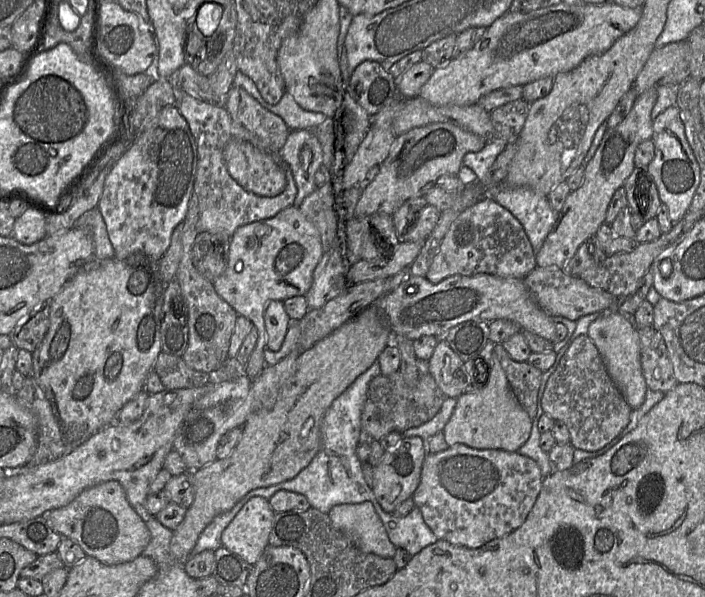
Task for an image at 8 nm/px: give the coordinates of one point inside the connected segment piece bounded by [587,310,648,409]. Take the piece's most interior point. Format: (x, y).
(615, 335)

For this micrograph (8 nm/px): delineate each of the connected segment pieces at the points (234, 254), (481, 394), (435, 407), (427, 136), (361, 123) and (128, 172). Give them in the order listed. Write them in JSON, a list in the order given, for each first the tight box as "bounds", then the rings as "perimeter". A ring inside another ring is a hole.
[{"bounds":[213,204,323,382],"perimeter":[[[294,204],[272,218],[239,227],[231,237],[227,266],[213,282],[213,287],[238,315],[248,318],[258,331],[256,346],[244,368],[251,382],[261,375],[266,366],[264,312],[268,303],[304,296],[312,285],[314,269],[323,254],[318,230]]]},{"bounds":[442,352,532,452],"perimeter":[[[494,352],[485,384],[477,390],[467,390],[457,398],[454,411],[442,433],[449,446],[465,444],[475,449],[500,449],[517,452],[528,440],[532,419],[513,393],[506,374]]]},{"bounds":[368,371,446,433],"perimeter":[[[400,371],[389,375],[380,374],[373,378],[368,386],[368,399],[389,415],[395,429],[401,433],[431,420],[439,412],[446,398],[429,373],[421,374],[415,387],[409,387],[405,383]]]},{"bounds":[355,122,487,217],"perimeter":[[[437,122],[431,125],[416,127],[397,136],[391,146],[388,157],[380,164],[381,169],[375,179],[367,183],[355,208],[356,217],[369,217],[375,213],[393,215],[408,199],[425,196],[436,186],[437,179],[443,175],[457,175],[463,166],[463,158],[469,152],[483,149],[487,141],[471,132],[449,123]]]},{"bounds":[332,83,371,164],"perimeter":[[[349,83],[345,84],[342,104],[332,119],[336,150],[344,151],[347,164],[356,154],[371,128],[371,116],[355,100],[351,94]]]},{"bounds":[98,105,198,262],"perimeter":[[[176,105],[162,109],[151,126],[139,132],[106,177],[98,208],[104,218],[115,258],[142,253],[156,262],[168,249],[174,229],[185,220],[198,164],[197,144]]]}]

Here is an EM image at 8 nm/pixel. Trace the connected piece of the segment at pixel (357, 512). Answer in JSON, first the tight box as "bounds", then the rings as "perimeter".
{"bounds":[327,502,396,558],"perimeter":[[[371,502],[339,504],[332,507],[327,515],[332,525],[346,534],[362,552],[374,554],[382,558],[394,557],[396,547],[388,538],[383,522]]]}

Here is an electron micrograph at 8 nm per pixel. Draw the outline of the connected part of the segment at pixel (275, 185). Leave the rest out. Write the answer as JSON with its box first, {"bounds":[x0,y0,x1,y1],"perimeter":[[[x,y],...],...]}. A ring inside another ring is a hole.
{"bounds":[223,140,285,197],"perimeter":[[[229,140],[223,158],[231,177],[245,190],[263,197],[275,197],[284,191],[285,172],[271,154],[262,152],[250,142]]]}

